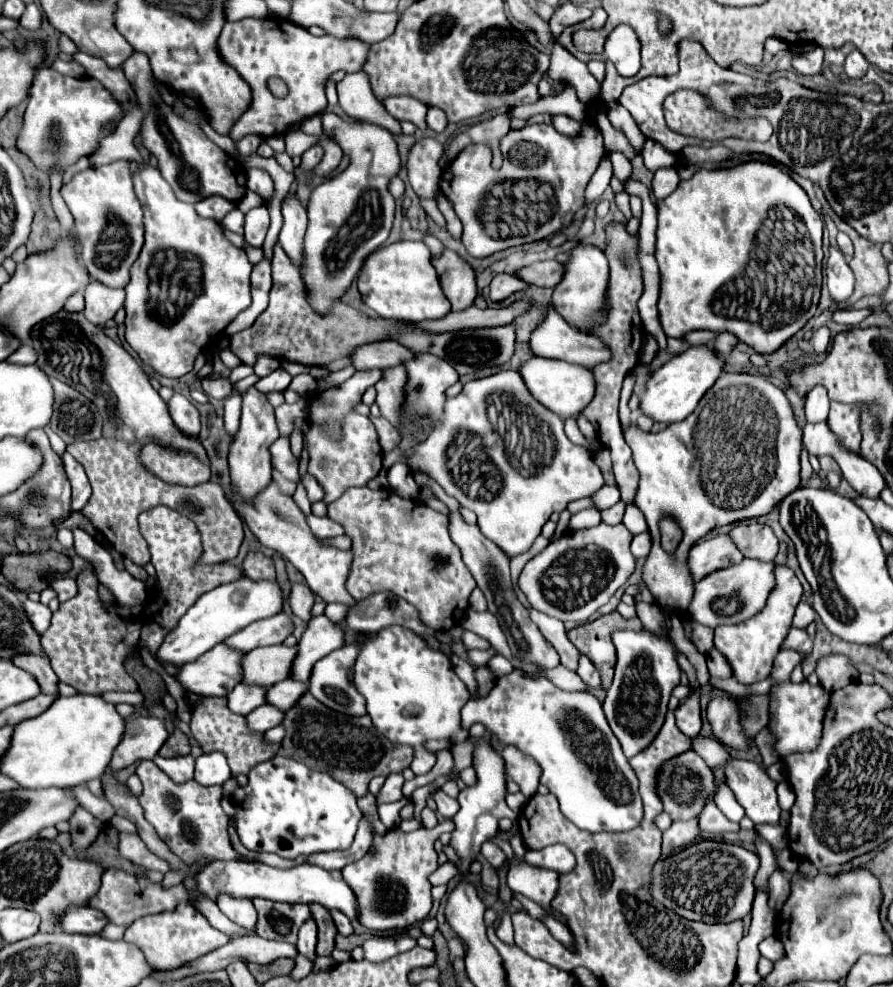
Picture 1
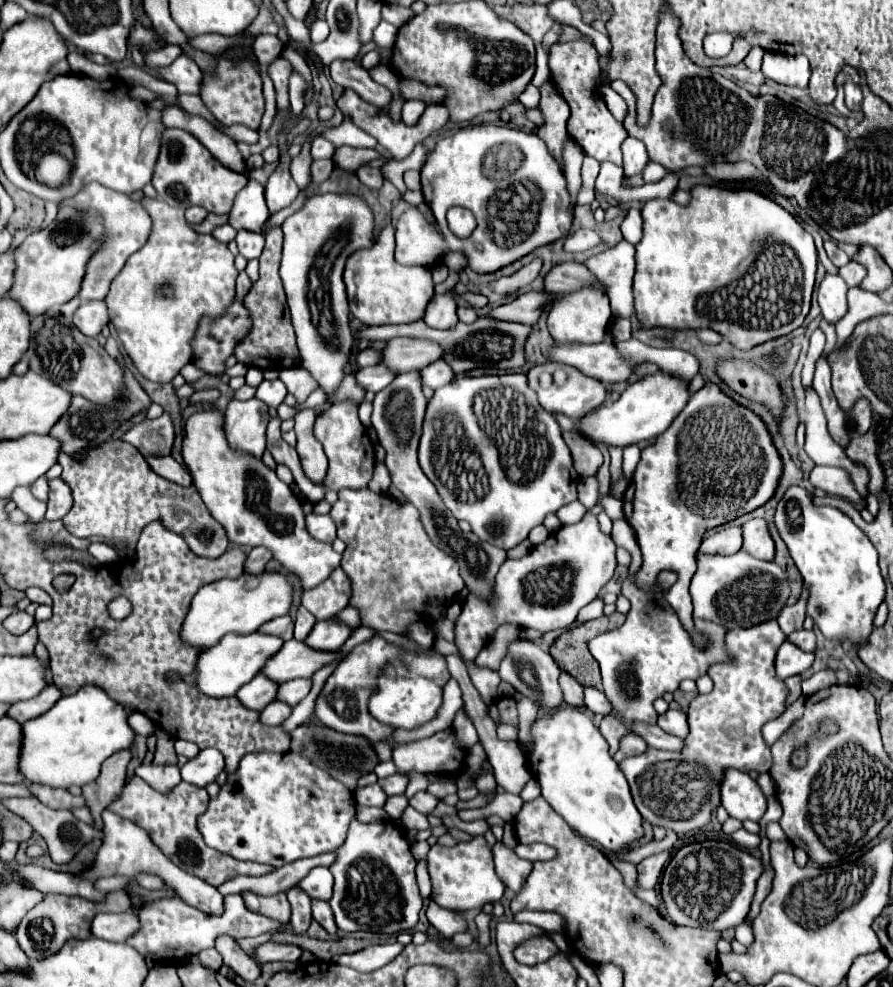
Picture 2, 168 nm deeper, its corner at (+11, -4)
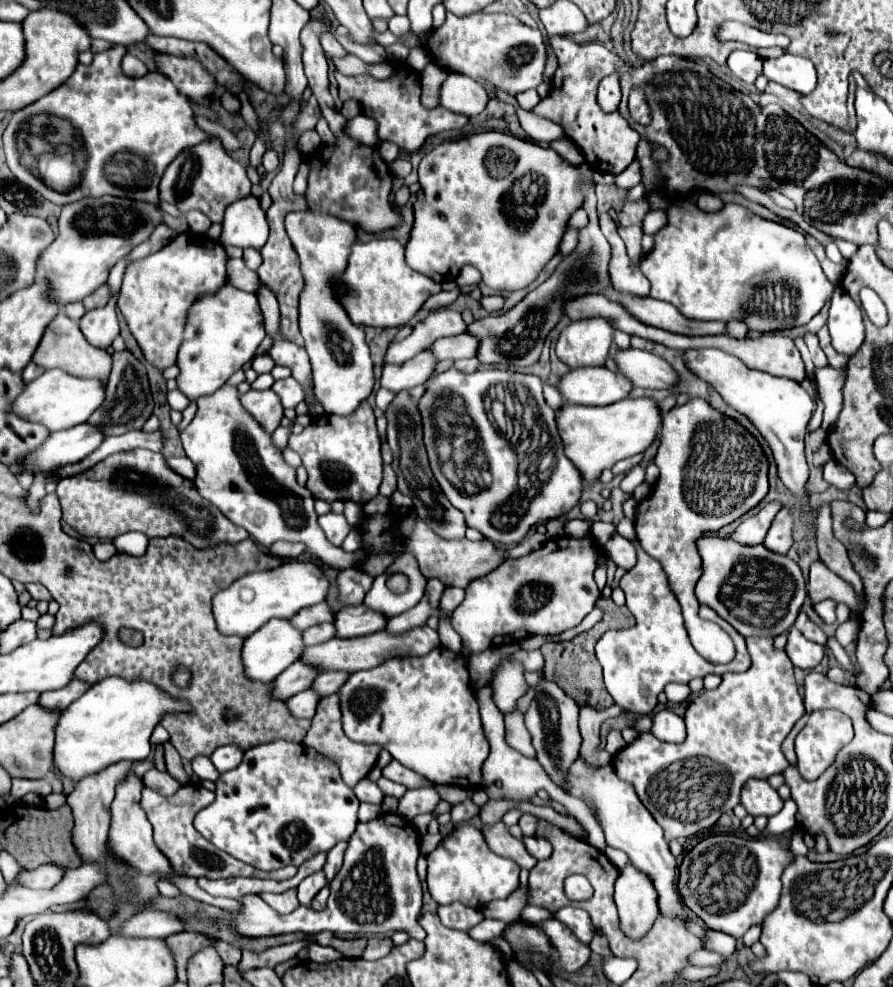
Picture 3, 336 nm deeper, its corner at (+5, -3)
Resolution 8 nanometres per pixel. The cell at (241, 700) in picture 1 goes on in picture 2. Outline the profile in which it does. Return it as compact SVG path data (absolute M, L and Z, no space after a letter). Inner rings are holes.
M256 675L250 683L242 685L242 687L236 691L236 697L238 697L238 701L240 701L246 709L260 711L260 709L264 709L264 705L268 705L268 703L274 699L276 689L278 689L278 683L268 681L266 677Z

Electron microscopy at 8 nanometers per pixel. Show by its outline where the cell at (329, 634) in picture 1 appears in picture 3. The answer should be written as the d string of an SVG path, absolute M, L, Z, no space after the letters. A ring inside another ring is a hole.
M364 604L342 608L336 614L336 634L338 638L356 638L364 634L374 634L386 628L388 618L382 612L370 610Z

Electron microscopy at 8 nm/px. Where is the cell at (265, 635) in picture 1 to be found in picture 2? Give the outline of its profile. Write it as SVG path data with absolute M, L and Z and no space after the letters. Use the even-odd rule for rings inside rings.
M284 615L284 617L276 617L264 625L260 625L258 633L264 633L264 635L276 635L284 641L292 639L292 633L294 633L294 623L290 619L290 615Z

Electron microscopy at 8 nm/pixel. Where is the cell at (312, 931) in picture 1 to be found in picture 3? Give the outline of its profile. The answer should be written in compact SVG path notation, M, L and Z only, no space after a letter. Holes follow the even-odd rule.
M322 870L316 872L316 874L310 874L308 878L304 878L304 880L300 882L300 886L298 886L298 900L300 900L300 904L310 908L312 898L314 898L314 896L320 892L320 888L324 888L326 884L328 884L328 880L326 880L326 876L324 876Z

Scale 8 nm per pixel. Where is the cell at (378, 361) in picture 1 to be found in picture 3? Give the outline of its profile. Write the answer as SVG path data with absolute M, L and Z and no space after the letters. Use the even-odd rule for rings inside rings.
M458 334L458 336L450 336L450 338L442 338L436 340L432 344L432 352L434 356L438 356L438 360L460 360L460 358L474 358L478 354L478 346L480 340L474 334Z

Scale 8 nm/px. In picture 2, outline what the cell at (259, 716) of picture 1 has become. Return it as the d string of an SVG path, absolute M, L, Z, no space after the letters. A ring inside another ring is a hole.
M272 701L270 705L266 705L260 711L260 723L268 725L268 727L276 727L276 725L280 725L290 715L290 711L292 709L288 705L284 705L282 701Z

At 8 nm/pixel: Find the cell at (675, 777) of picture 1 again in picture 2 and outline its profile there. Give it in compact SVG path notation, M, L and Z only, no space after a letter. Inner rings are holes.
M770 619L748 629L732 629L726 633L724 641L728 651L728 661L716 663L708 669L708 675L714 681L714 691L708 695L698 695L690 703L690 709L688 709L690 735L684 739L688 749L682 749L680 753L672 753L672 751L660 751L650 747L640 757L628 757L620 763L620 769L630 783L630 791L640 815L652 821L652 825L660 825L676 833L686 833L710 821L712 811L720 805L722 769L734 767L740 771L766 773L772 767L770 747L764 743L760 729L766 721L782 715L786 709L784 705L784 699L788 693L786 685L784 681L778 681L774 675L774 657L778 647L786 641L786 635L782 633L778 621Z

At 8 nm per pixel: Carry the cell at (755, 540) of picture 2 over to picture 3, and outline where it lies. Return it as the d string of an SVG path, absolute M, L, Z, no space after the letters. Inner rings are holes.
M782 508L778 516L774 518L774 524L770 526L770 532L766 534L766 548L778 554L786 554L792 546L792 530L794 530L794 520L792 520L792 510Z

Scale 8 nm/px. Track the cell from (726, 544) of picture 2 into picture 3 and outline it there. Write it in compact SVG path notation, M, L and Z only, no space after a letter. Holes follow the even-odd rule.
M768 502L758 514L748 516L732 534L730 538L738 540L740 544L762 544L766 538L766 532L774 520L774 516L778 514L778 510L782 508L782 502Z

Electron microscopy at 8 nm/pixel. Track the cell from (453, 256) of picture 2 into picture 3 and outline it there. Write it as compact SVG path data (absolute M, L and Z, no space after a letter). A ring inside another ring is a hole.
M466 265L462 268L456 277L456 284L459 288L469 288L481 282L482 277L480 272L473 266Z

